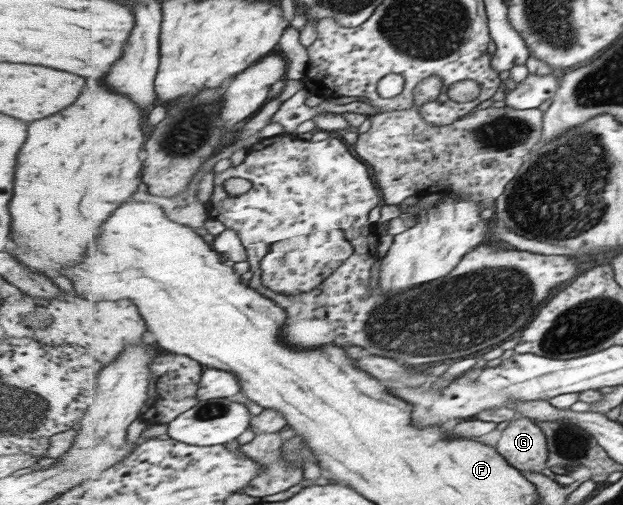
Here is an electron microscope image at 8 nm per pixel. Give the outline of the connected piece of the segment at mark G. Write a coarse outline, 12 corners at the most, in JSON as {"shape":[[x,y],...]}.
{"shape":[[522,415],[496,449],[520,471],[551,475],[544,430]]}

